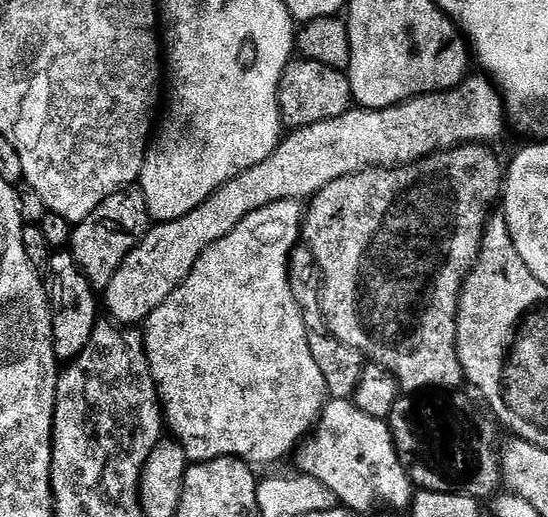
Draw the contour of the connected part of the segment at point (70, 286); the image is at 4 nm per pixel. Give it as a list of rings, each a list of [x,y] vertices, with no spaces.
[[[66,248],[51,253],[44,270],[44,281],[50,301],[54,355],[59,363],[65,364],[80,356],[80,352],[84,352],[84,344],[92,340],[92,332],[100,321],[100,298],[90,281],[82,275],[82,269],[76,264],[73,254]]]

